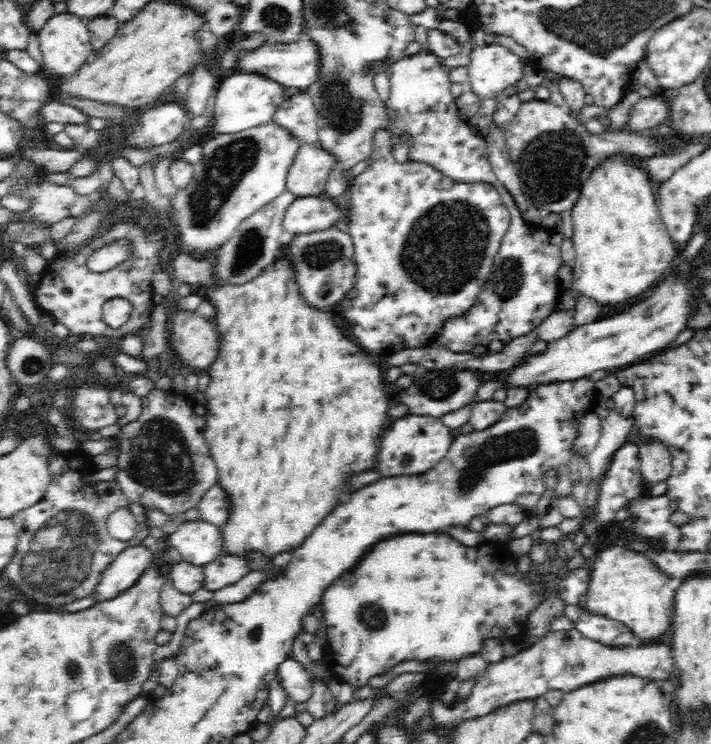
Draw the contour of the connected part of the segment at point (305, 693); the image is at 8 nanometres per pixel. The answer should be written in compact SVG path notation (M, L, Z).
M288 659L278 667L276 678L289 694L290 703L306 702L313 694L314 679L302 663Z

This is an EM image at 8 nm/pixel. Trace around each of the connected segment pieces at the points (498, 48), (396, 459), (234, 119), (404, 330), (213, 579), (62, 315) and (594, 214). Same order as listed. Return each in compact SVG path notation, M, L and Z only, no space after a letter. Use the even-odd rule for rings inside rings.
M498 43L475 47L469 57L467 71L472 92L480 99L497 98L508 86L523 78L524 58Z
M408 413L384 430L376 471L383 477L418 475L430 471L443 460L443 456L450 448L450 442L450 428L444 426L440 418Z
M253 69L235 71L225 77L217 86L216 100L213 106L215 134L236 134L247 128L273 122L274 113L288 98L286 87L278 81L264 76Z
M378 129L374 136L370 156L367 157L370 158L370 162L368 162L364 172L351 178L349 185L350 204L344 211L344 218L348 222L347 232L350 235L352 245L354 245L356 274L354 276L354 286L346 292L346 296L340 302L340 318L346 326L348 336L352 340L356 340L362 348L366 348L368 354L386 356L403 349L426 348L430 345L436 345L436 339L444 332L446 324L464 316L477 303L480 291L489 280L493 260L498 252L500 242L502 242L502 237L507 234L511 214L503 203L500 192L489 181L474 181L466 184L465 181L456 181L446 176L445 173L434 168L432 164L416 161L397 162L390 149L391 143L388 130Z
M224 555L216 557L212 562L202 566L204 580L202 588L214 592L225 586L234 584L250 572L247 560L242 560L236 555Z
M117 221L106 233L92 238L83 246L74 246L73 251L60 251L60 254L56 254L45 264L42 276L38 280L36 290L38 307L42 312L62 322L70 334L122 339L126 335L140 333L147 328L150 312L154 307L151 280L158 256L165 247L164 240L166 240L166 235L161 233L159 227L151 232L142 229L134 222ZM116 241L126 241L126 245L134 247L137 251L130 254L128 260L116 264L114 268L106 272L92 272L87 265L88 256L94 250ZM111 298L125 298L133 306L128 322L120 326L120 329L111 328L103 319L104 303Z
M616 155L604 159L597 170L589 176L584 187L581 188L578 200L572 208L573 247L575 262L572 267L572 284L569 289L580 295L589 296L594 302L604 304L623 304L629 298L634 298L646 292L656 280L668 274L674 268L670 262L676 258L676 242L662 223L655 204L655 186L648 179L646 171L630 163L616 159Z

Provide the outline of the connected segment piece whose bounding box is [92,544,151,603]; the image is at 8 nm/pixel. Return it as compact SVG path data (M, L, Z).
M136 545L118 552L118 556L104 568L100 582L92 596L96 602L112 600L119 593L134 586L146 564L150 564L150 549Z

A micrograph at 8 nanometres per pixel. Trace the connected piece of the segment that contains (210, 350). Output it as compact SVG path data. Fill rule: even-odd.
M179 310L172 318L172 329L168 333L169 345L184 365L204 372L213 366L220 348L215 322L194 311Z

